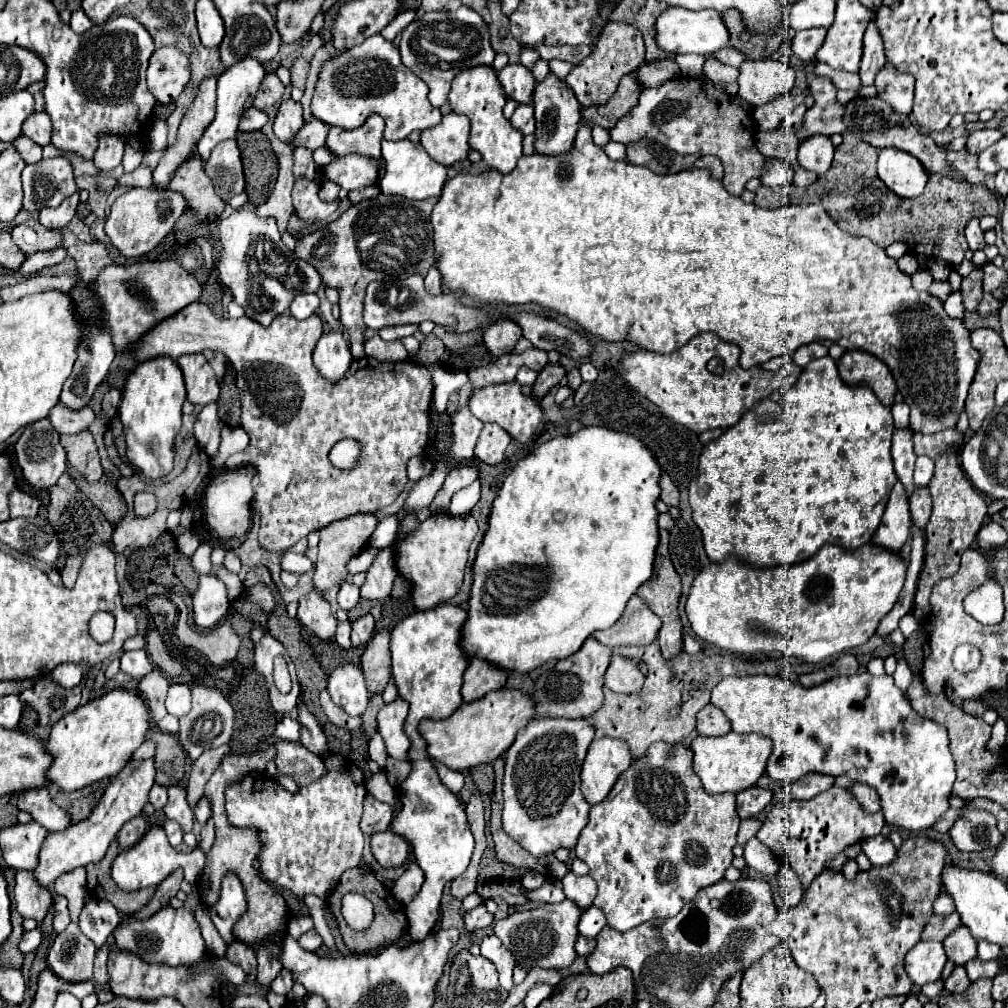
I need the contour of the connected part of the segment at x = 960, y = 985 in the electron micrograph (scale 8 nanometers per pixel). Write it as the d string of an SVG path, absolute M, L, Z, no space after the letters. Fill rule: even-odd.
M955 966L953 972L951 972L951 976L945 980L945 990L947 992L963 992L963 990L967 990L969 984L971 982L967 978L965 968L963 966Z

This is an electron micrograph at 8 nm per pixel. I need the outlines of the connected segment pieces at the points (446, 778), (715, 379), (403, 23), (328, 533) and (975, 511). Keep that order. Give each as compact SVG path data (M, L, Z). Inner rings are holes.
M443 764L437 766L437 772L441 776L441 782L457 796L461 792L461 788L463 788L463 774L461 772L453 772L451 768L447 768Z
M709 332L695 336L691 342L671 354L637 350L625 356L621 366L623 376L631 388L639 390L639 394L647 396L653 404L657 404L663 414L667 414L667 418L687 426L695 434L701 434L711 428L731 428L743 416L743 412L751 408L757 400L769 396L775 390L793 386L801 374L801 368L793 362L783 364L777 372L763 370L761 366L743 370L737 362L737 346ZM713 356L725 362L725 374L715 376L707 370L707 362Z
M407 10L400 13L390 24L388 24L382 31L381 35L389 41L393 41L398 33L400 33L407 25L409 25L416 16L413 10Z
M359 514L351 518L343 518L339 522L333 522L319 530L319 554L315 564L315 588L317 590L329 590L335 584L341 584L347 578L347 562L357 556L369 542L369 536L373 534L377 526L377 518L373 514Z
M955 428L945 430L943 434L913 434L913 444L915 444L915 454L919 454L919 456L925 454L935 460L935 474L927 486L931 492L931 498L933 498L933 514L929 518L929 524L925 526L925 566L919 576L915 608L913 608L913 616L917 620L923 620L929 616L927 612L931 610L929 596L931 596L933 586L941 578L949 578L951 572L957 572L961 554L971 548L971 544L983 524L983 518L987 514L987 500L967 480L967 476L959 464L959 456L945 452L947 446L951 446L951 444L959 444L959 448L963 446L963 438Z

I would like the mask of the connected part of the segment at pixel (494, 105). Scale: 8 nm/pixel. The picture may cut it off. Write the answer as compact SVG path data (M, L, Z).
M475 66L467 68L453 78L451 92L447 96L451 110L457 114L465 114L471 120L469 132L469 146L483 156L483 162L499 172L511 172L515 162L523 156L521 140L523 134L511 126L511 122L503 116L505 106L505 92L497 80L497 74L491 66Z

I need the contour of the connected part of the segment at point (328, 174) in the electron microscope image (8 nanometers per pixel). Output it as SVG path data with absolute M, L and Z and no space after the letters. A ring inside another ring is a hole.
M359 154L335 156L333 162L323 166L323 176L343 190L357 190L379 182L379 178L383 176L383 160L375 162Z

